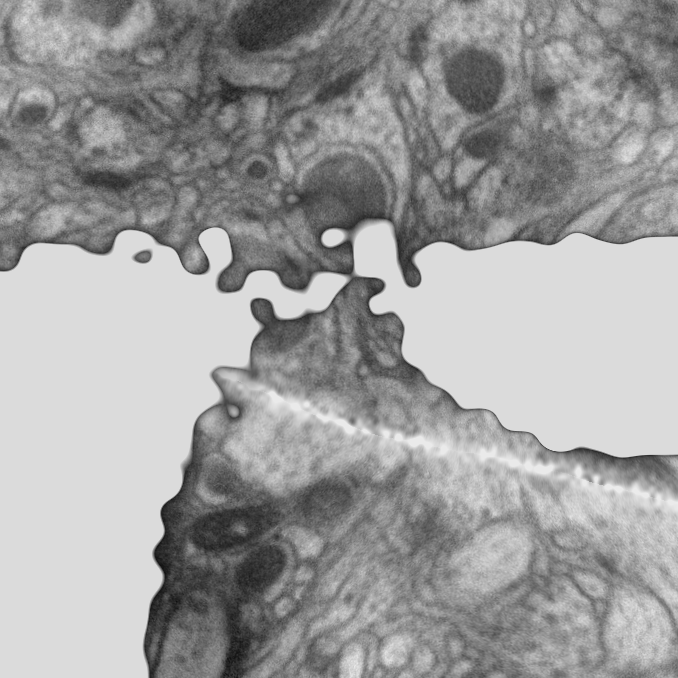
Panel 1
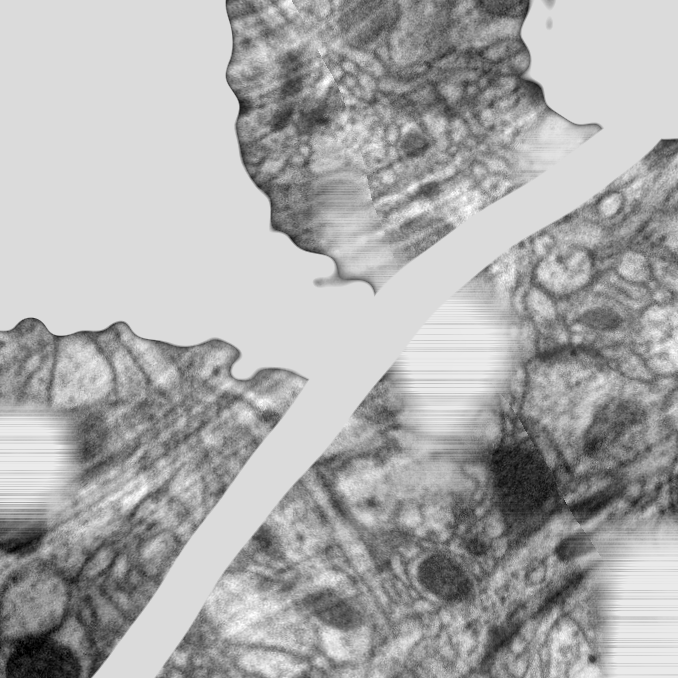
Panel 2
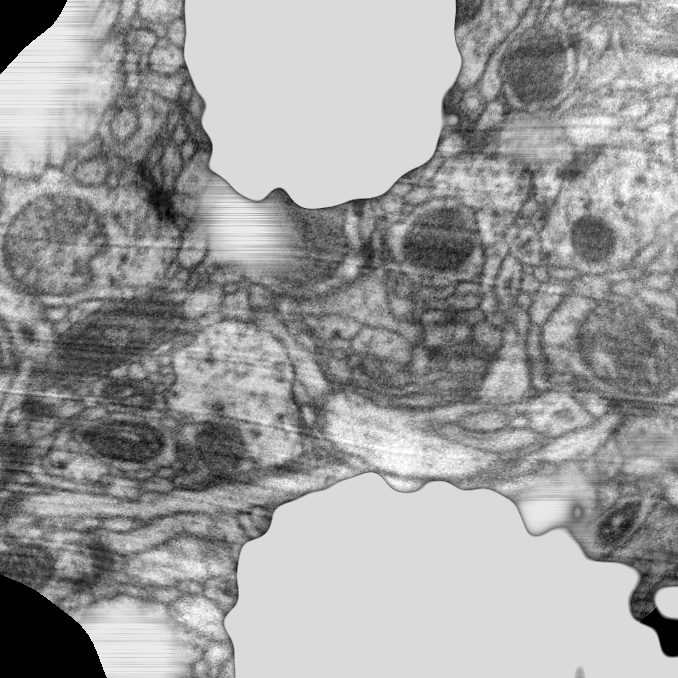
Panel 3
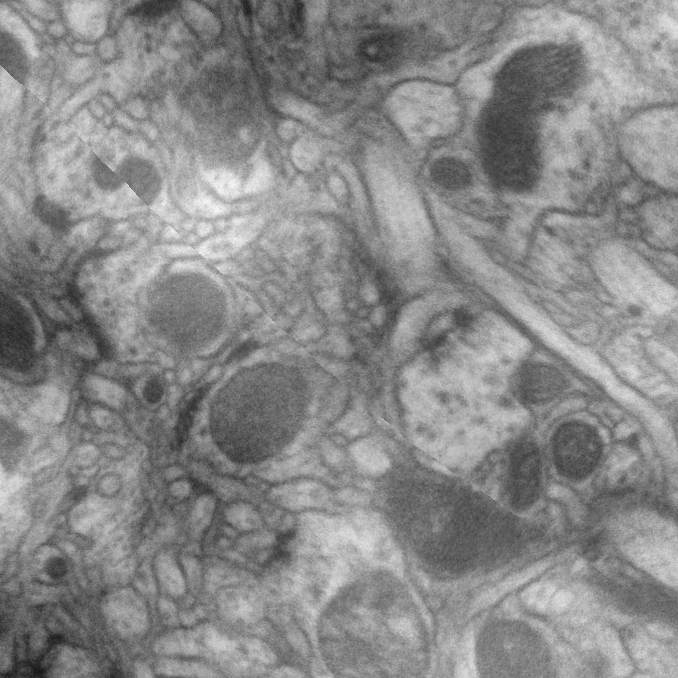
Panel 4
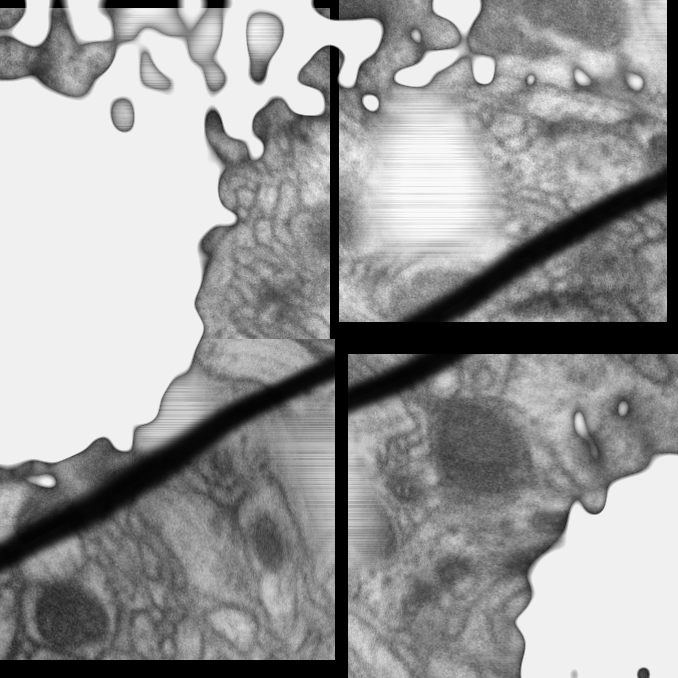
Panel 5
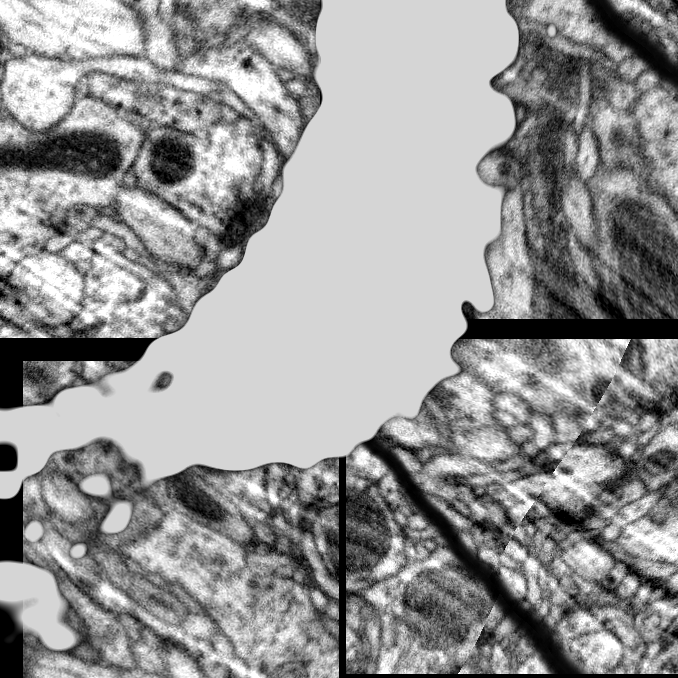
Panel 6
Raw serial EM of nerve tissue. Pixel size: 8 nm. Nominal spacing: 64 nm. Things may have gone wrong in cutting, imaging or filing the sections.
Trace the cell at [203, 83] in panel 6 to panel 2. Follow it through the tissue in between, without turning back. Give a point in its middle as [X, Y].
[82, 378]

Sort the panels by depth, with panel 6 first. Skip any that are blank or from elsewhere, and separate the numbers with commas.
6, 1, 4, 3, 5, 2

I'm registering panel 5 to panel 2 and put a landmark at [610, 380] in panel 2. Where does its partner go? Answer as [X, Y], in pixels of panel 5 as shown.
[621, 377]

